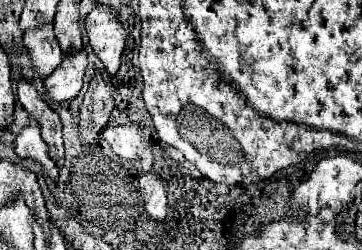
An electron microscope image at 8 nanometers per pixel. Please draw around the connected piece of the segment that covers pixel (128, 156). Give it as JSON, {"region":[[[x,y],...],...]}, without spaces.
{"region":[[[123,125],[123,127],[107,127],[103,131],[105,141],[111,145],[113,153],[125,161],[139,161],[145,171],[153,165],[151,147],[147,141],[141,139],[137,125]]]}

